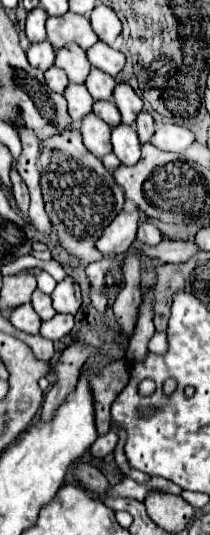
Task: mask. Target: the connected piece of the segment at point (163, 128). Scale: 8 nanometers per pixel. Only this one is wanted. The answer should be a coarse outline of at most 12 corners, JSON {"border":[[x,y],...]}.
{"border":[[160,125],[150,143],[186,151],[194,133],[180,125]]}

